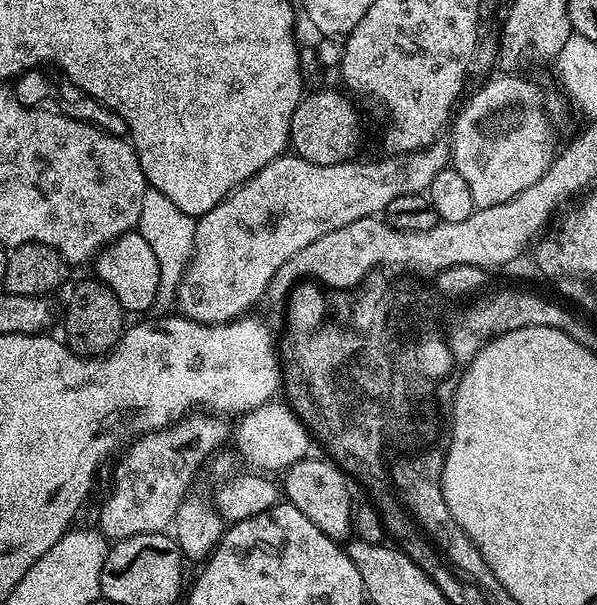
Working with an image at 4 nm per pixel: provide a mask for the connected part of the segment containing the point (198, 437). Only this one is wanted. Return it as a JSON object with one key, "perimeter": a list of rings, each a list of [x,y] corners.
{"perimeter":[[[185,417],[179,423],[169,423],[160,431],[151,431],[149,435],[139,436],[127,444],[126,450],[119,456],[120,464],[117,465],[116,476],[112,479],[112,488],[109,489],[108,496],[100,507],[98,530],[108,541],[134,537],[142,533],[164,533],[175,524],[178,505],[189,494],[188,486],[191,485],[192,478],[199,473],[200,466],[204,462],[205,466],[223,448],[220,446],[230,439],[227,418],[192,418],[196,417]]]}

